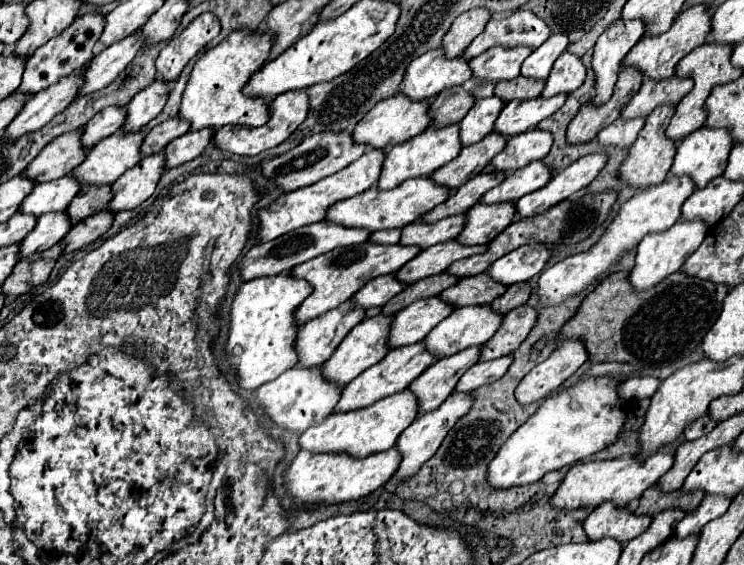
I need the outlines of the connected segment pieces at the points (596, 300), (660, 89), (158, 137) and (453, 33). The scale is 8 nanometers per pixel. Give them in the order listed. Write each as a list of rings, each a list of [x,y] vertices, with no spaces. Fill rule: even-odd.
[[[624,272],[604,278],[580,304],[576,316],[560,330],[560,340],[582,340],[588,362],[628,362],[668,366],[676,358],[690,356],[702,342],[708,328],[720,316],[728,288],[700,278],[674,272],[650,290],[634,292]],[[708,292],[708,294],[706,294]],[[626,324],[626,332],[624,332]]]
[[[676,78],[670,80],[644,80],[638,94],[632,96],[632,100],[622,108],[620,118],[622,120],[634,120],[634,118],[648,118],[654,108],[660,104],[678,104],[690,90],[694,82],[690,78]]]
[[[170,118],[170,120],[154,126],[154,128],[146,134],[146,138],[144,138],[144,142],[142,142],[142,156],[158,154],[160,150],[164,150],[164,146],[166,146],[168,142],[172,142],[174,138],[186,134],[188,128],[190,128],[188,122],[184,122],[184,120],[180,120],[180,118]]]
[[[476,8],[476,10],[468,10],[468,12],[460,14],[452,22],[450,32],[442,40],[444,54],[448,58],[460,56],[464,52],[464,48],[484,30],[488,20],[490,20],[490,12],[484,8]]]

